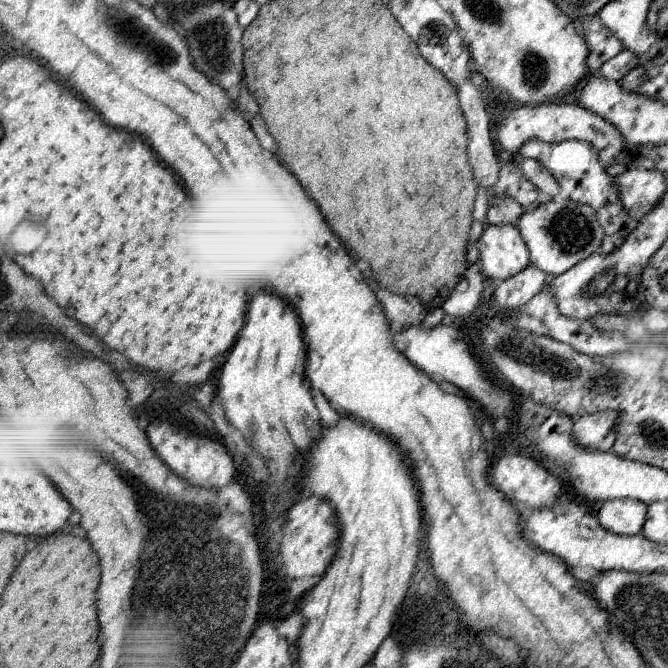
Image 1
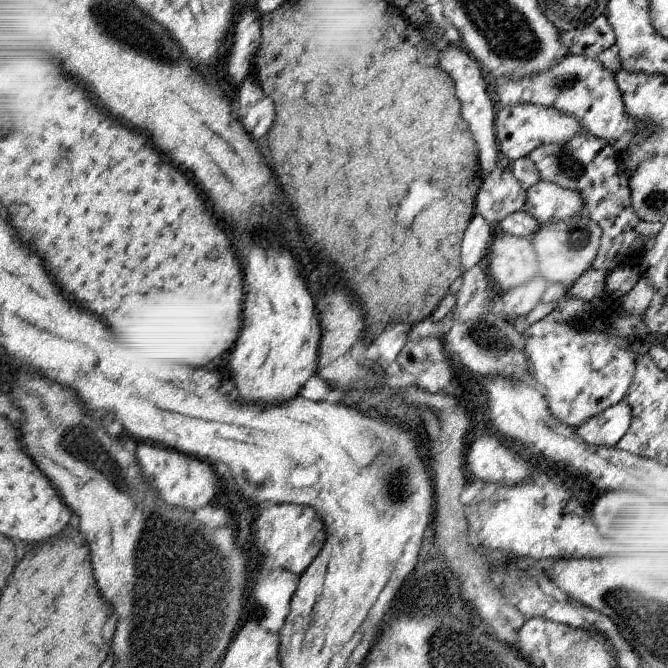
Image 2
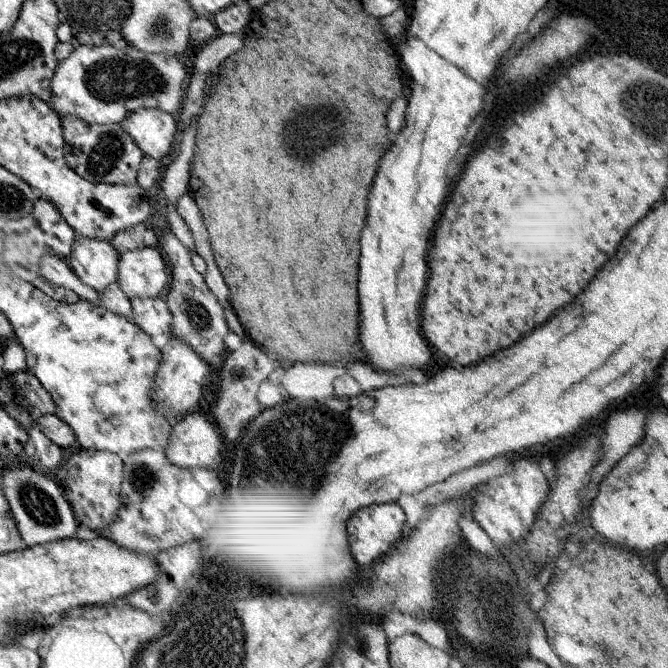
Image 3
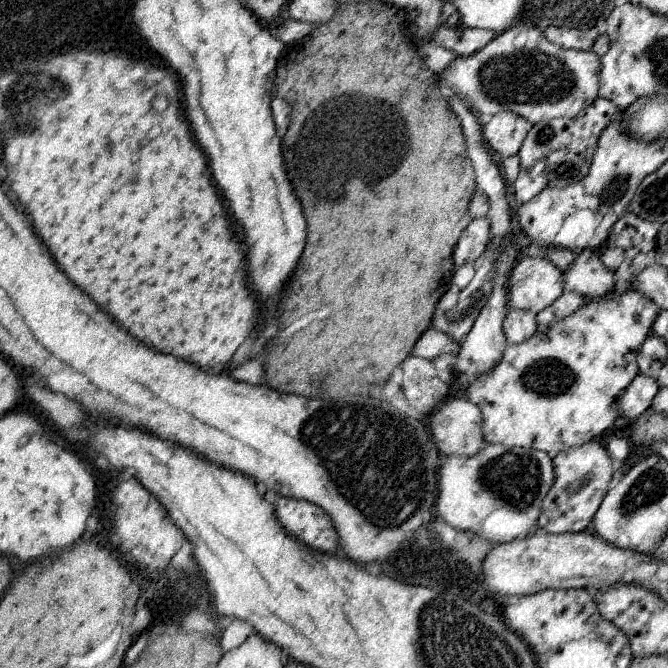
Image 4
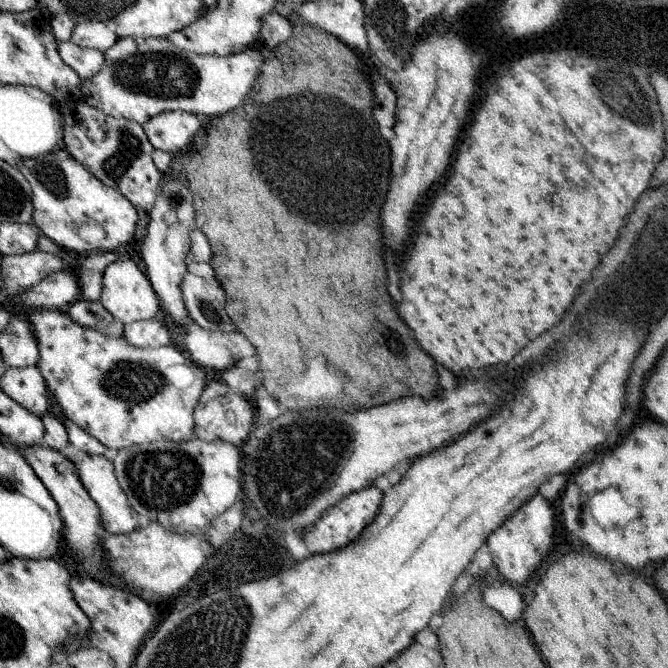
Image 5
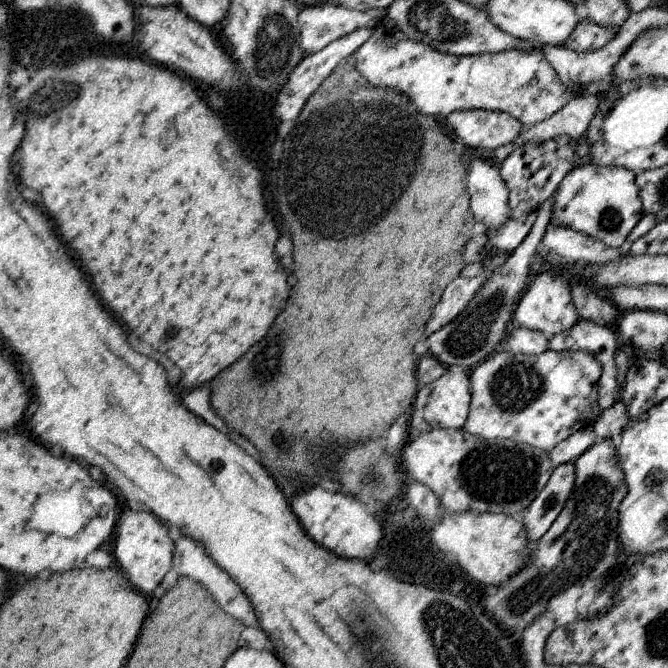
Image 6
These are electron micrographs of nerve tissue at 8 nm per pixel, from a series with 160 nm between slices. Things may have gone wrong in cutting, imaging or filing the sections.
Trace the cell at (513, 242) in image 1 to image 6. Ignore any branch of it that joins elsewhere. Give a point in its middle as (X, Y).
(548, 307)

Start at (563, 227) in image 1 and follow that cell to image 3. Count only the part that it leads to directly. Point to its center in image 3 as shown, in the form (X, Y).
(94, 261)

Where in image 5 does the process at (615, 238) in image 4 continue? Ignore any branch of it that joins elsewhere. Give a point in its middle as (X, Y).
(15, 239)

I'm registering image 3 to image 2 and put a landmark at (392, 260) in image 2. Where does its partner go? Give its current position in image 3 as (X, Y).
(275, 260)

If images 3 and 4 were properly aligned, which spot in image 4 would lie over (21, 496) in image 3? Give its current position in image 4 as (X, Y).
(646, 496)

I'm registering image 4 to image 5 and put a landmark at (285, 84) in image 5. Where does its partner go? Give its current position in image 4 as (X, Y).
(382, 84)

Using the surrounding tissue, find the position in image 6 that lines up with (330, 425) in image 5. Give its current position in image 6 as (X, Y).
(337, 425)

